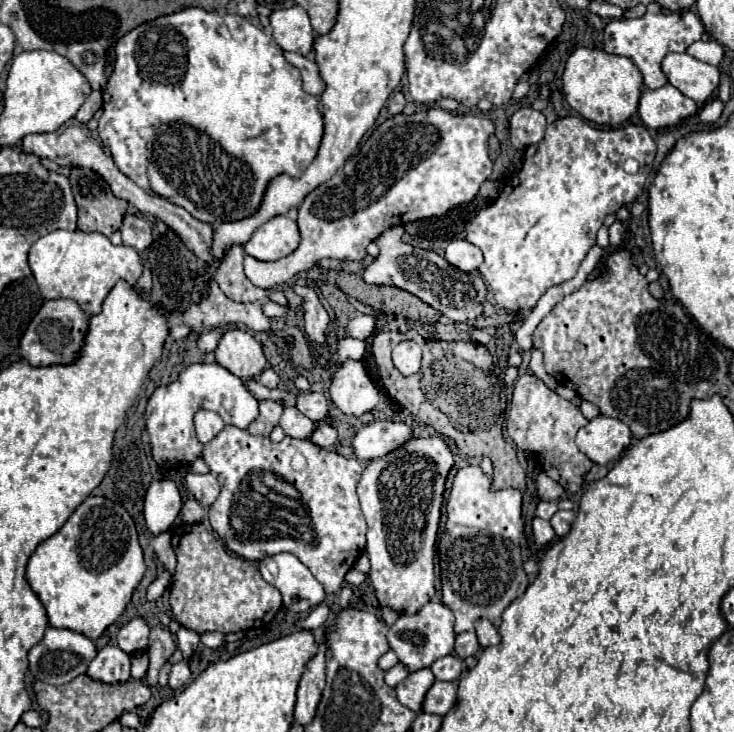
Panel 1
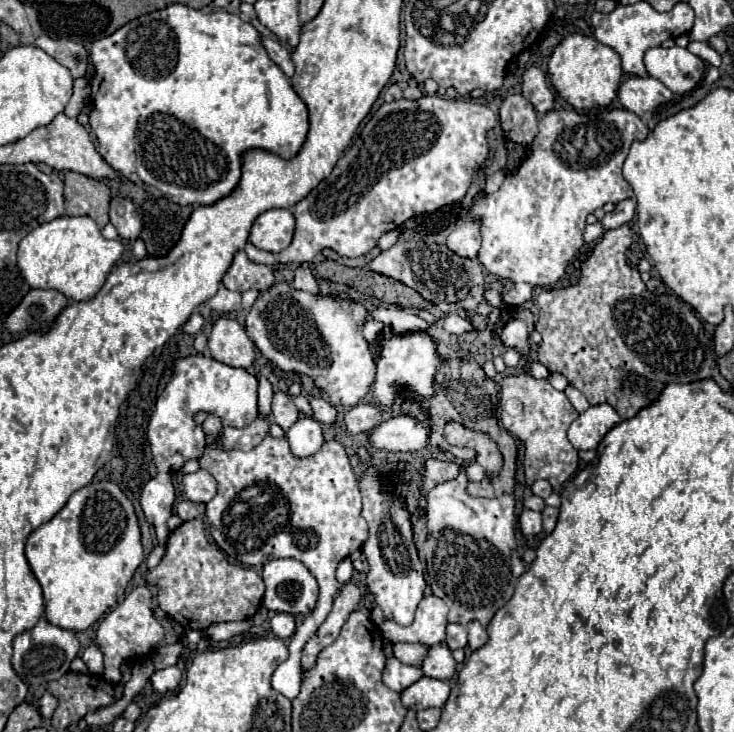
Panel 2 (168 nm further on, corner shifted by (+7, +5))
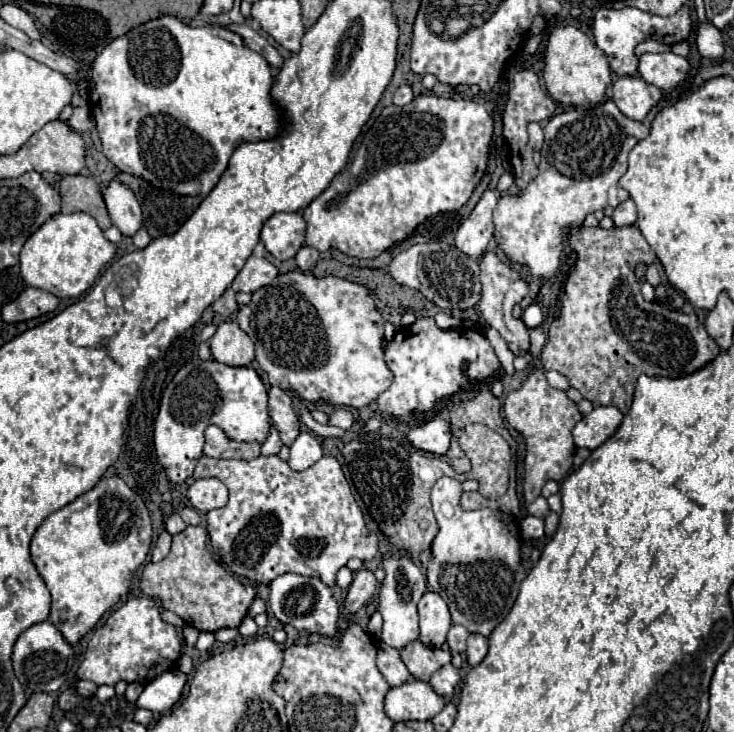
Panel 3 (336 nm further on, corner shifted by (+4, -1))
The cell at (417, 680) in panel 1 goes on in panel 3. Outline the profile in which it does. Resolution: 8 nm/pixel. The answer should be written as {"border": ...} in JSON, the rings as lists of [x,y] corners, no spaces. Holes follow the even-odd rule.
{"border":[[[378,644],[376,664],[378,664],[378,670],[388,680],[390,686],[400,686],[400,684],[404,684],[410,678],[410,672],[408,672],[408,668],[402,662],[400,652],[396,648],[392,648],[392,646]]]}

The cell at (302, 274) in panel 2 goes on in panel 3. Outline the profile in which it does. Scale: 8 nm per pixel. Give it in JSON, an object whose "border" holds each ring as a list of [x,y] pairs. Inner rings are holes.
{"border":[[[304,246],[298,254],[296,254],[296,264],[298,264],[298,268],[300,270],[310,270],[316,262],[318,262],[318,258],[320,258],[320,252],[318,250],[312,250],[310,246]]]}

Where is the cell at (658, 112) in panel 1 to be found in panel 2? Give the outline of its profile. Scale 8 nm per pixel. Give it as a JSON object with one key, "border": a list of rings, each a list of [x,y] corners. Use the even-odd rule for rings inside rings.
{"border":[[[631,76],[629,80],[623,80],[617,94],[617,100],[623,104],[623,108],[635,112],[637,116],[643,116],[645,112],[655,112],[661,104],[669,102],[671,98],[673,92],[651,76],[647,78]]]}

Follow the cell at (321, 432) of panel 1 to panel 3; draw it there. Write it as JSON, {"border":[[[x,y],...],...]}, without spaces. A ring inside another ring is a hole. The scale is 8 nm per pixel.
{"border":[[[302,430],[300,436],[296,438],[296,442],[290,446],[288,464],[290,464],[292,470],[302,472],[302,470],[310,468],[312,464],[316,464],[322,456],[324,454],[322,454],[322,448],[320,448],[318,438],[312,432]]]}

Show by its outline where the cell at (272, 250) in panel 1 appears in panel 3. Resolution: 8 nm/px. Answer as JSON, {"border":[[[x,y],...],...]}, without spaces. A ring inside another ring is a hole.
{"border":[[[278,212],[262,226],[260,240],[278,260],[294,258],[304,244],[306,222],[298,212]]]}

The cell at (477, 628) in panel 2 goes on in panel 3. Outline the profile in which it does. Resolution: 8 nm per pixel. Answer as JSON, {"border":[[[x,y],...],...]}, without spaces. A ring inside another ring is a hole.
{"border":[[[470,634],[468,636],[468,650],[466,650],[466,660],[470,666],[476,666],[484,660],[488,652],[488,640],[480,634]]]}

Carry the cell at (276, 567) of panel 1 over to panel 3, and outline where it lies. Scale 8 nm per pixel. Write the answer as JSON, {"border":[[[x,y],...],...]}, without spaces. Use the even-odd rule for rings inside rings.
{"border":[[[282,574],[270,584],[270,596],[268,602],[272,606],[274,616],[282,624],[292,624],[296,630],[306,630],[312,634],[320,634],[326,638],[336,638],[340,636],[340,606],[334,598],[334,592],[330,586],[324,586],[320,578],[308,578],[308,576],[298,576],[298,574]]]}

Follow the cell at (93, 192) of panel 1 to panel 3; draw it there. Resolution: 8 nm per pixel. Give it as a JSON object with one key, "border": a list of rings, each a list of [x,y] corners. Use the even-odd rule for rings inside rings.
{"border":[[[84,174],[64,176],[60,180],[60,198],[62,198],[62,212],[88,212],[102,230],[110,228],[110,216],[106,204],[100,194],[100,186]]]}

